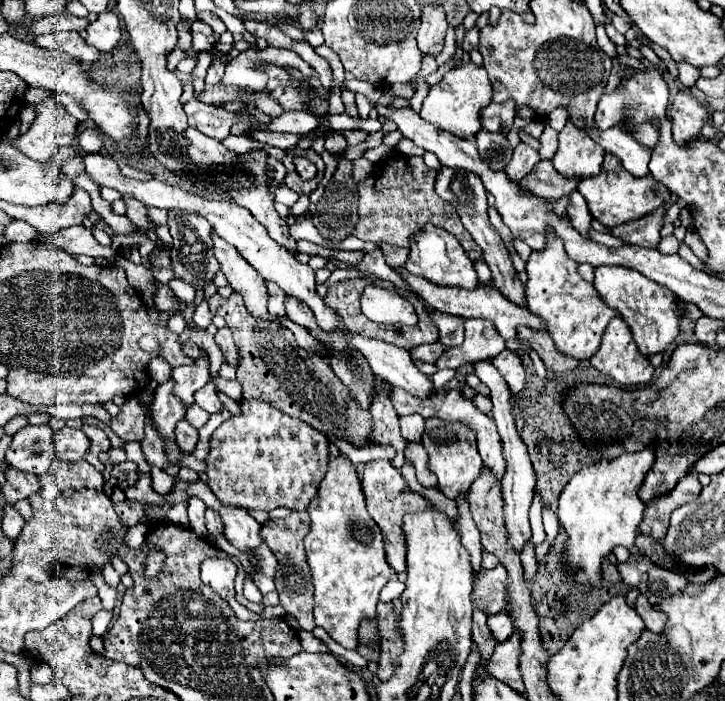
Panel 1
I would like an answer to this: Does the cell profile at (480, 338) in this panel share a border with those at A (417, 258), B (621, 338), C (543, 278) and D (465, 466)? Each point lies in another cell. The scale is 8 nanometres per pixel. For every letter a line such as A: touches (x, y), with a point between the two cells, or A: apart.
A: apart
B: apart
C: apart
D: apart

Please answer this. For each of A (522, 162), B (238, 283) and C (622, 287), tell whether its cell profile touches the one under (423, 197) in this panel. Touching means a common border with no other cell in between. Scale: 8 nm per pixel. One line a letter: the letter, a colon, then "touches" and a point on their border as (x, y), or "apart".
A: apart
B: apart
C: apart

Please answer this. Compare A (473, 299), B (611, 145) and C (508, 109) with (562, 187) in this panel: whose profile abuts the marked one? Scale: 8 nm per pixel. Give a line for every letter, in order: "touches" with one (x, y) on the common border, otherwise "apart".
A: apart
B: apart
C: apart

